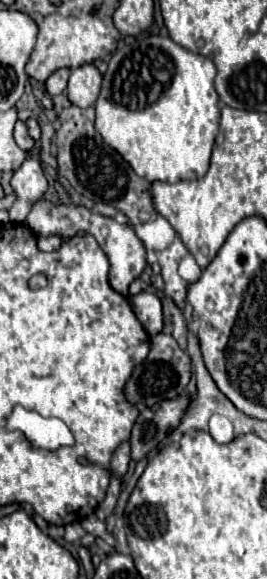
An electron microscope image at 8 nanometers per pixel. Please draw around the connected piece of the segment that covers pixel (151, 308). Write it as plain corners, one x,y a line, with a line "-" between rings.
142,291
134,297
130,297
130,303
132,303
132,309
134,309
136,317
140,319
142,327
150,335
156,335
162,331
162,305
154,293

